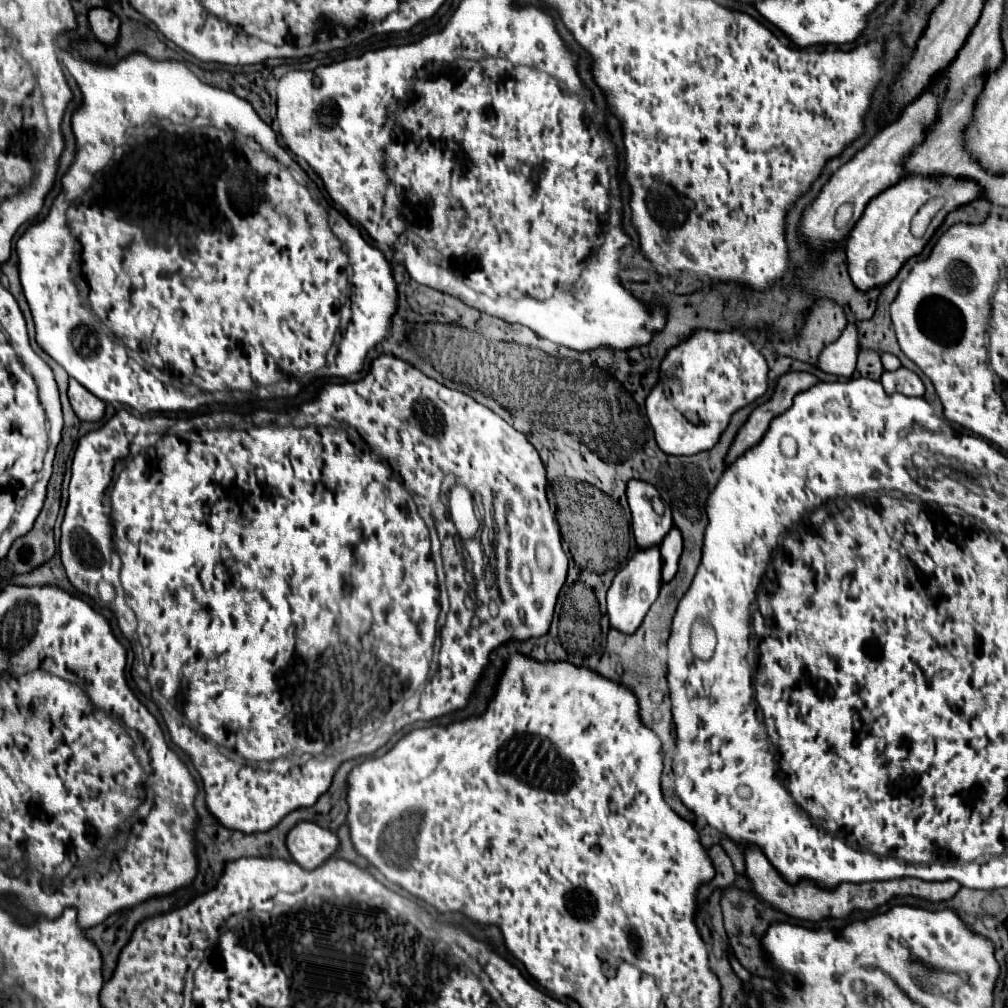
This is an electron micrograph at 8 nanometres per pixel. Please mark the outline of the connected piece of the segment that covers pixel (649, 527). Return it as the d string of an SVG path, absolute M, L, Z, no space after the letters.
M629 480L627 484L627 500L631 508L631 528L639 548L649 548L661 544L665 534L673 528L671 510L665 508L665 514L659 516L651 508L651 498L659 496L653 484L645 484L643 480Z

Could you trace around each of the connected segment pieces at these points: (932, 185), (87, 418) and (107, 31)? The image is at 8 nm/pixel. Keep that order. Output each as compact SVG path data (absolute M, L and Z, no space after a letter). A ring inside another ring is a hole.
M905 176L897 184L879 192L873 200L869 200L861 220L855 224L855 228L851 230L846 241L845 252L853 284L859 290L869 290L873 286L883 286L889 280L893 280L895 274L899 272L899 268L903 266L903 262L923 250L923 246L929 242L929 238L933 236L937 226L943 222L947 212L979 198L981 194L983 194L981 184L979 186L971 184L971 180L949 180L949 176L939 176L937 180L929 180L929 176ZM935 196L943 196L945 206L935 214L925 236L921 240L917 240L917 238L913 238L913 234L909 230L911 218L917 214L917 210L929 198L935 198ZM869 262L875 262L875 274L867 272Z
M69 380L69 402L81 422L97 422L103 418L105 402L85 390L77 380Z
M93 8L93 12L89 12L89 26L91 26L91 32L103 44L113 44L117 40L119 18L109 8Z

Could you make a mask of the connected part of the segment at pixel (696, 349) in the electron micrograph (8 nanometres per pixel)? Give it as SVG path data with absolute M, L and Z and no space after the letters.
M731 328L729 332L693 330L689 338L667 350L659 368L659 382L651 388L645 400L646 417L653 430L655 442L665 454L697 454L713 448L721 432L727 428L731 414L751 404L755 398L763 396L765 390L767 362L743 332L737 332L737 328Z

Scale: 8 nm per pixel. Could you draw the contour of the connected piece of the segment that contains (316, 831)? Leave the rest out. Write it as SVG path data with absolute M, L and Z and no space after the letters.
M299 822L287 834L287 850L291 858L307 870L319 868L337 850L337 834L313 822Z

